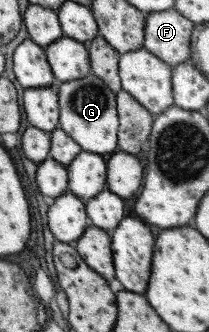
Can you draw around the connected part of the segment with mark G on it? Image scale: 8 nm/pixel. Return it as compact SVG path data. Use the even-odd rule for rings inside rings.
M91 72L84 78L60 82L58 87L58 124L76 144L80 151L92 153L110 153L117 151L117 128L119 125L113 93Z

